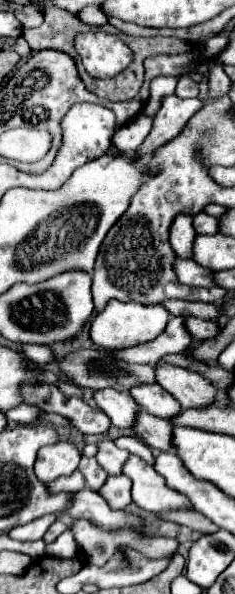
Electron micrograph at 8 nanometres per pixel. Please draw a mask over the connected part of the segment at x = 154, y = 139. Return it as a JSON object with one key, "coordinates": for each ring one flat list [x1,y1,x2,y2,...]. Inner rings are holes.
{"coordinates":[[177,95,165,97,159,113,153,119,153,129,137,149,137,155,145,155,145,159,149,159,157,147,175,139,199,109,199,99,179,99]]}

